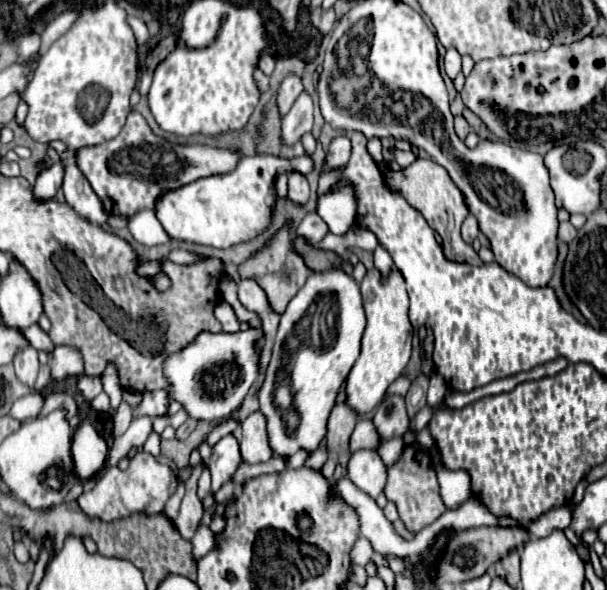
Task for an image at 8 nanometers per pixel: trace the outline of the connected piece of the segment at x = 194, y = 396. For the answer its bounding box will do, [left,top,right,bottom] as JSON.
[164,328,264,422]

